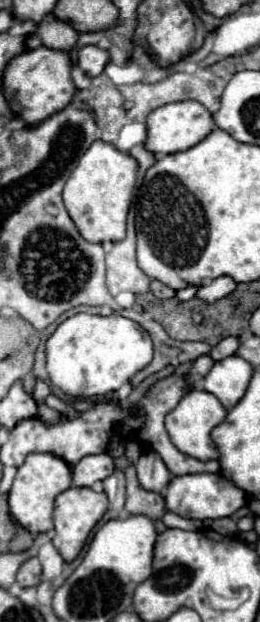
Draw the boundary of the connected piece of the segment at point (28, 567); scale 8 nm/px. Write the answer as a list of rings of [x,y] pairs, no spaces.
[[[28,558],[20,570],[18,570],[18,576],[16,576],[16,582],[24,588],[30,588],[30,586],[38,586],[40,584],[40,576],[42,576],[42,568],[40,568],[40,562],[38,558]]]

